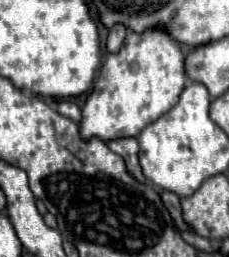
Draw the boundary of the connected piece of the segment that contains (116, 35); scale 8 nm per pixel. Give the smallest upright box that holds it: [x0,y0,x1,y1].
[107,23,127,53]

